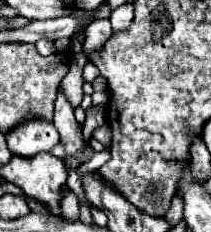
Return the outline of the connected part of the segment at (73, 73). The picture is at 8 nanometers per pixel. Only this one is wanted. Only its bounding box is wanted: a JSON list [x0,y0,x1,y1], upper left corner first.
[61,52,87,106]

